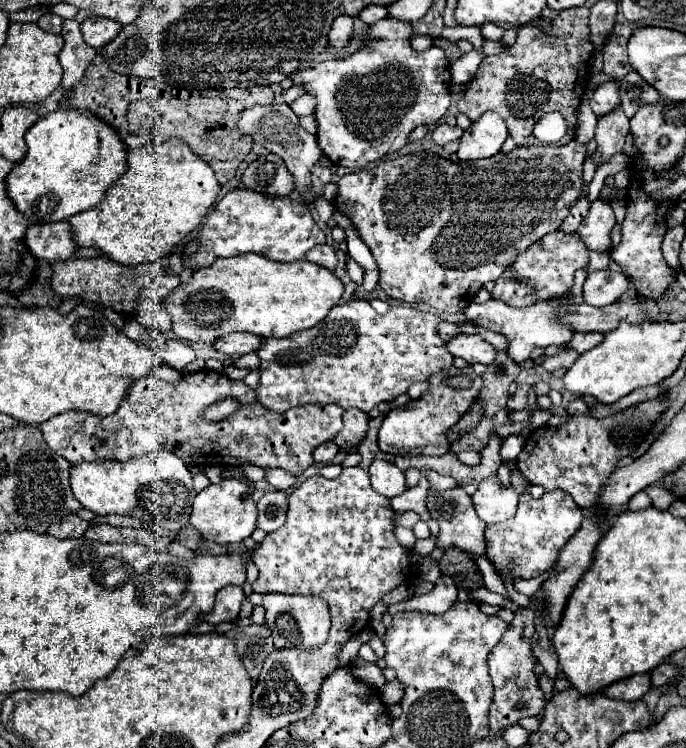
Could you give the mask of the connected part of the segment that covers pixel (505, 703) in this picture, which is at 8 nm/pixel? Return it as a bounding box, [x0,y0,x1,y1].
[488,602,544,732]

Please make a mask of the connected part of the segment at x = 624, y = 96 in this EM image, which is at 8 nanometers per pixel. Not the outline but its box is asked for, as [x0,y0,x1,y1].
[620,70,660,118]

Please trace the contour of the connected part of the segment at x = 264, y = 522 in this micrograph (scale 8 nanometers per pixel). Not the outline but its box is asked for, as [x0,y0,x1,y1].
[258,490,288,532]

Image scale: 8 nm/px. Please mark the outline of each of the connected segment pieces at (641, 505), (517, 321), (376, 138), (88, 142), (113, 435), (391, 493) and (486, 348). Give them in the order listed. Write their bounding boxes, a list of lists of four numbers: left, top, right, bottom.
[[628,492,652,510],[464,270,586,362],[292,18,452,168],[6,108,126,224],[40,372,342,476],[370,460,406,498],[448,336,496,364]]

